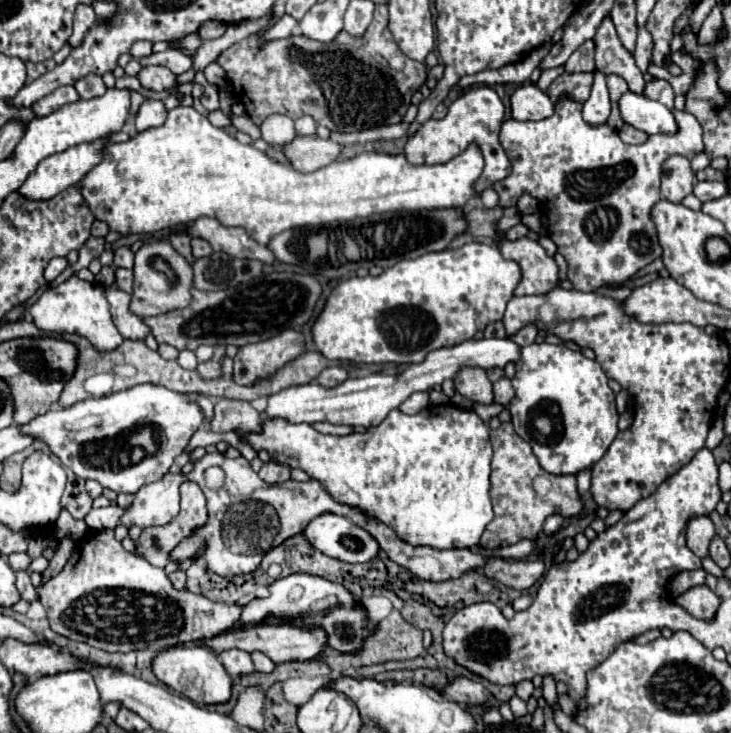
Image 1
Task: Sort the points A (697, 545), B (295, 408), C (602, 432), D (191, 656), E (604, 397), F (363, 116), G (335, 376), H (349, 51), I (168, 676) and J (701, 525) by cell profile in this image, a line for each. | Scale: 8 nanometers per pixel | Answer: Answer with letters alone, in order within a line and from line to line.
A J
B
C E
D I
F H
G

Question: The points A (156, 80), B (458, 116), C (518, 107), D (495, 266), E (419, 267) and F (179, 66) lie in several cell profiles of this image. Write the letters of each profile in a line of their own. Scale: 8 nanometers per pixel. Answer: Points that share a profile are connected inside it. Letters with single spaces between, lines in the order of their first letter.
A
B
C
D E
F

